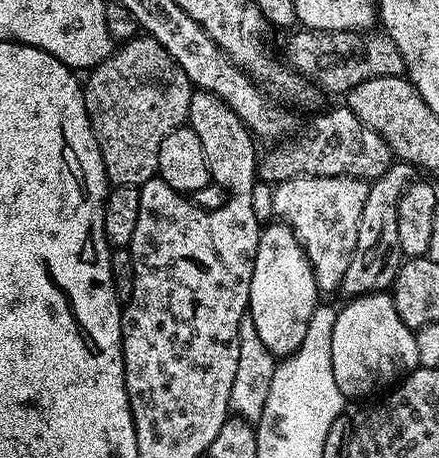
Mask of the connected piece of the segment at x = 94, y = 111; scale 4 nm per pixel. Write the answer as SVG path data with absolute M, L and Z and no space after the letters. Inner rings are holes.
M138 35L121 44L117 48L117 51L114 51L111 56L106 58L102 63L96 65L87 77L89 77L89 79L88 81L85 80L83 86L84 102L86 103L88 118L91 121L91 129L94 131L95 138L98 141L99 150L102 151L104 170L107 172L109 184L113 186L139 187L144 182L155 178L157 174L158 150L162 145L162 140L166 139L166 136L170 135L170 132L181 128L188 120L190 101L194 92L194 86L189 76L186 75L182 67L178 66L175 59L173 59L170 53L166 51L157 40L147 35Z

